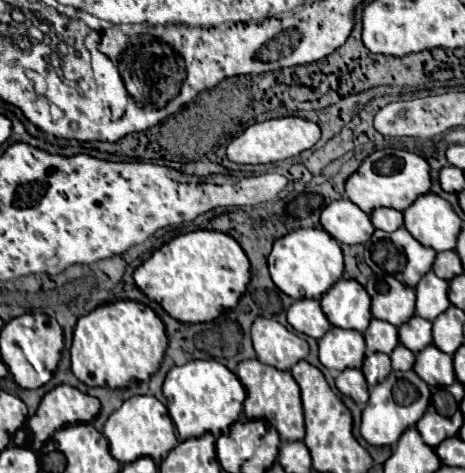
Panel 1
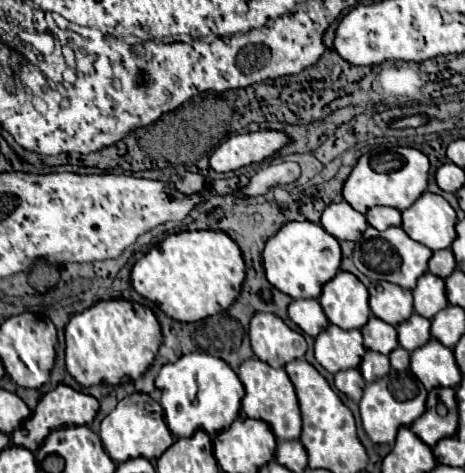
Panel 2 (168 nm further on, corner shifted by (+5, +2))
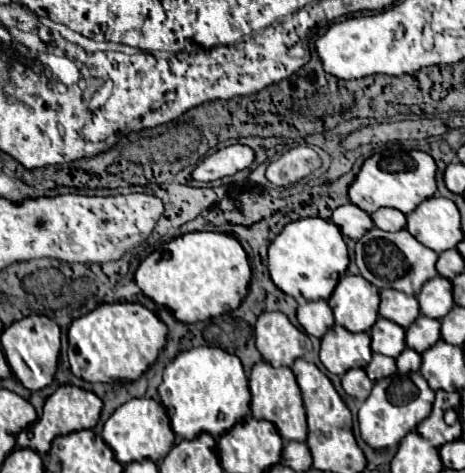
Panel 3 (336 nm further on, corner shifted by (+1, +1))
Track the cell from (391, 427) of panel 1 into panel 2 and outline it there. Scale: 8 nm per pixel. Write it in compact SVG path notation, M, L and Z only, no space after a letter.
M389 376L375 380L371 384L365 386L363 390L363 398L359 402L359 410L361 410L361 424L367 432L367 436L371 438L371 442L375 444L393 444L399 426L411 426L423 412L425 412L425 400L427 400L427 390L423 388L423 384L419 380L413 378L413 396L407 400L397 400L391 392L389 392Z

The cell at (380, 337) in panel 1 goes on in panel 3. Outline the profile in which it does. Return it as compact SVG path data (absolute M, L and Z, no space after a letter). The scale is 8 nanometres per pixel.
M379 317L369 329L371 349L387 357L399 357L405 349L405 329L389 319Z

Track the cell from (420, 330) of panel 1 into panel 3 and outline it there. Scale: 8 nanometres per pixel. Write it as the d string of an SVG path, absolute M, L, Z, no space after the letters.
M419 315L417 321L405 329L405 341L407 341L407 347L415 349L417 353L423 353L427 351L431 345L435 345L441 337L439 333L439 321L437 319L431 319L431 317L425 317L425 315Z

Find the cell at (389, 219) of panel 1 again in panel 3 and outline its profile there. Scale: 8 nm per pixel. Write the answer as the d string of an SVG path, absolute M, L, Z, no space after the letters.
M391 207L377 209L375 213L371 213L371 219L383 231L399 231L399 229L405 229L405 225L407 225L405 215L397 209L391 209Z

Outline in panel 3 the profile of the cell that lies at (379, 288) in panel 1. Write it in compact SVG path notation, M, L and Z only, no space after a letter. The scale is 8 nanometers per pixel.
M383 289L381 291L379 315L401 325L403 329L407 329L407 325L411 325L419 317L417 297L405 295L397 289Z

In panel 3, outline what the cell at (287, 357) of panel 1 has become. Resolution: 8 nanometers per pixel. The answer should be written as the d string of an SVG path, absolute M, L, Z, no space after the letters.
M261 313L255 325L257 349L273 367L289 367L311 349L309 337L283 313Z

